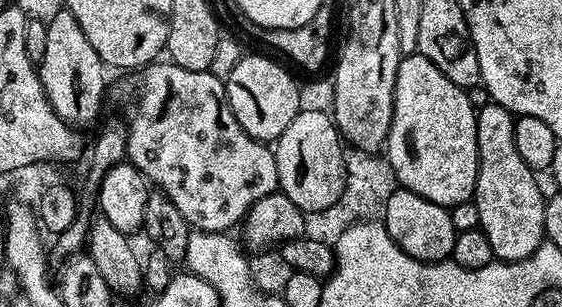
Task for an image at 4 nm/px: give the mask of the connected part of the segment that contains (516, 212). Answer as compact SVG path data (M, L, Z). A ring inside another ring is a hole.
M490 101L487 106L477 110L475 123L477 124L477 152L479 153L479 171L475 185L474 201L479 213L479 229L489 236L489 244L493 244L493 252L500 262L520 262L522 258L529 258L540 249L545 242L545 193L539 187L536 171L530 170L517 156L517 143L513 140L513 128L516 115L510 114L504 106Z

